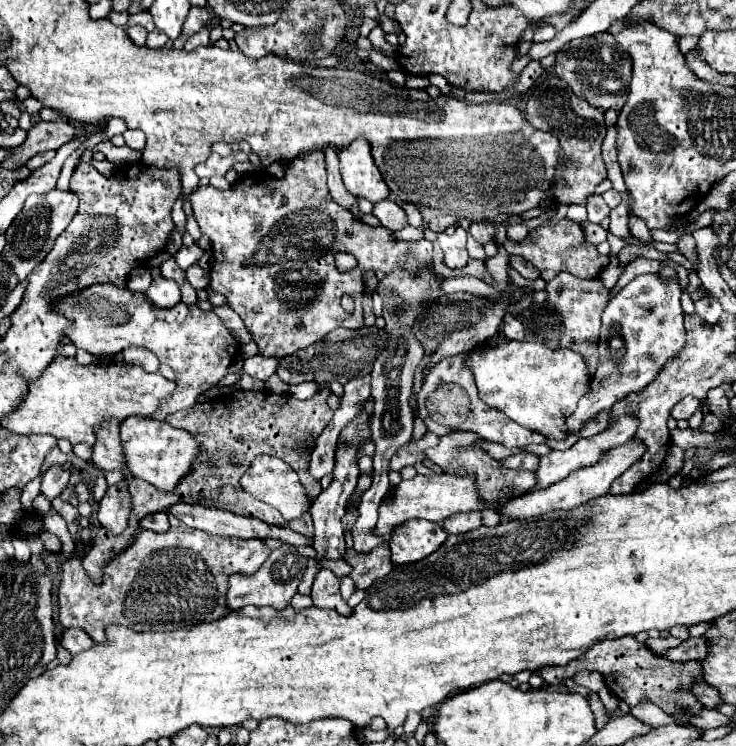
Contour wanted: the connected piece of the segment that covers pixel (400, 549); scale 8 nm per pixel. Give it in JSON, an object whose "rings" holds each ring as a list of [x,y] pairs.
{"rings":[[[414,519],[410,523],[402,523],[398,531],[390,537],[392,561],[396,565],[414,563],[440,547],[446,541],[448,533],[438,523],[422,523],[422,519]]]}

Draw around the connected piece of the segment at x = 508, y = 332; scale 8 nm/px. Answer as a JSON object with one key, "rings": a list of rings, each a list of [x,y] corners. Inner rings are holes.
{"rings":[[[504,315],[504,323],[502,323],[502,331],[506,335],[506,339],[514,339],[514,341],[524,341],[524,327],[522,323],[514,317],[514,315]]]}

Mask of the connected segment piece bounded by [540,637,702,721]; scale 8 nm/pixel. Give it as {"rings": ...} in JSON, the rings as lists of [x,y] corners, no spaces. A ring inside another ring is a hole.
{"rings":[[[622,637],[622,639],[612,639],[612,641],[602,641],[596,643],[582,659],[574,659],[574,663],[568,663],[566,667],[544,667],[540,669],[540,677],[550,683],[564,683],[574,677],[578,671],[598,671],[604,675],[608,689],[626,705],[638,705],[642,699],[648,699],[650,703],[658,705],[664,713],[672,715],[674,721],[686,721],[686,717],[678,715],[680,707],[688,707],[690,711],[700,711],[702,703],[692,695],[690,683],[692,679],[700,677],[700,663],[698,661],[688,661],[688,663],[672,663],[664,657],[654,655],[646,645],[638,643],[634,637]]]}

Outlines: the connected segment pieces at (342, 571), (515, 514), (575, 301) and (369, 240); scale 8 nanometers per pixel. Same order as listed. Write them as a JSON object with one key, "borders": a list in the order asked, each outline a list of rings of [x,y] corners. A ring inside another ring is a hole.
{"borders":[[[[320,557],[320,565],[322,565],[322,567],[326,567],[326,569],[330,569],[330,571],[334,571],[340,579],[342,579],[342,577],[346,577],[346,575],[352,571],[352,567],[350,567],[344,559],[330,561],[330,559],[322,559],[322,557]]],[[[630,439],[628,443],[624,445],[618,445],[618,447],[612,447],[608,451],[604,451],[600,455],[600,459],[592,465],[592,467],[586,467],[586,469],[580,469],[580,471],[574,471],[574,475],[562,479],[562,483],[556,483],[554,487],[548,487],[544,491],[534,491],[534,493],[526,493],[526,495],[520,495],[512,501],[506,503],[506,507],[502,507],[500,511],[500,517],[506,517],[510,521],[518,519],[530,519],[530,517],[536,517],[536,515],[546,515],[550,511],[570,511],[574,507],[580,507],[596,497],[602,497],[608,493],[610,485],[628,469],[632,467],[646,451],[646,445],[640,441],[640,439]]],[[[560,273],[556,275],[548,285],[548,301],[554,305],[554,309],[560,313],[562,323],[564,323],[564,335],[576,335],[572,337],[570,349],[584,355],[590,373],[598,367],[598,333],[600,333],[600,315],[604,307],[610,301],[610,291],[604,287],[602,279],[582,279],[570,273]]],[[[310,149],[298,155],[280,179],[268,173],[252,173],[240,177],[230,189],[220,191],[212,185],[200,187],[190,195],[196,221],[202,235],[212,239],[212,273],[210,287],[222,293],[228,305],[242,317],[246,329],[250,331],[258,353],[262,357],[286,357],[296,353],[300,347],[324,339],[332,329],[360,329],[362,321],[362,295],[364,295],[364,271],[390,271],[396,263],[410,263],[410,267],[422,267],[432,261],[432,243],[428,239],[420,241],[394,241],[392,231],[386,227],[370,227],[358,221],[348,209],[332,201],[326,187],[326,163],[320,149]],[[338,251],[352,253],[356,257],[356,267],[340,273],[334,261]],[[342,295],[350,295],[356,303],[352,313],[346,313],[340,305]]]]}

